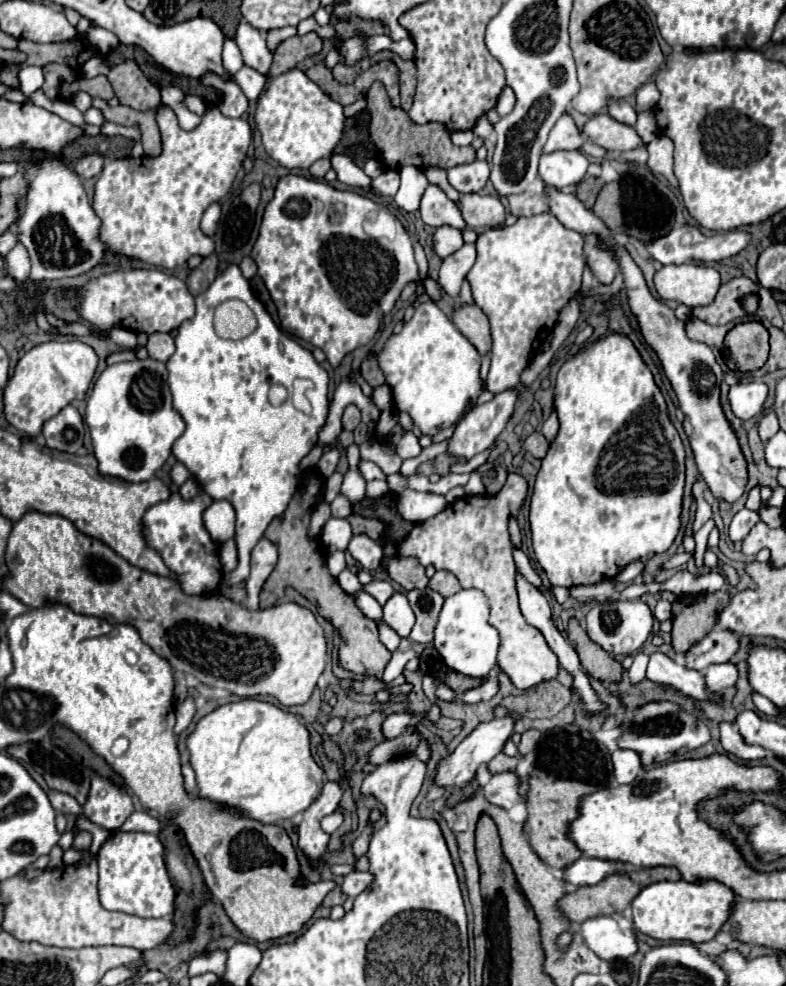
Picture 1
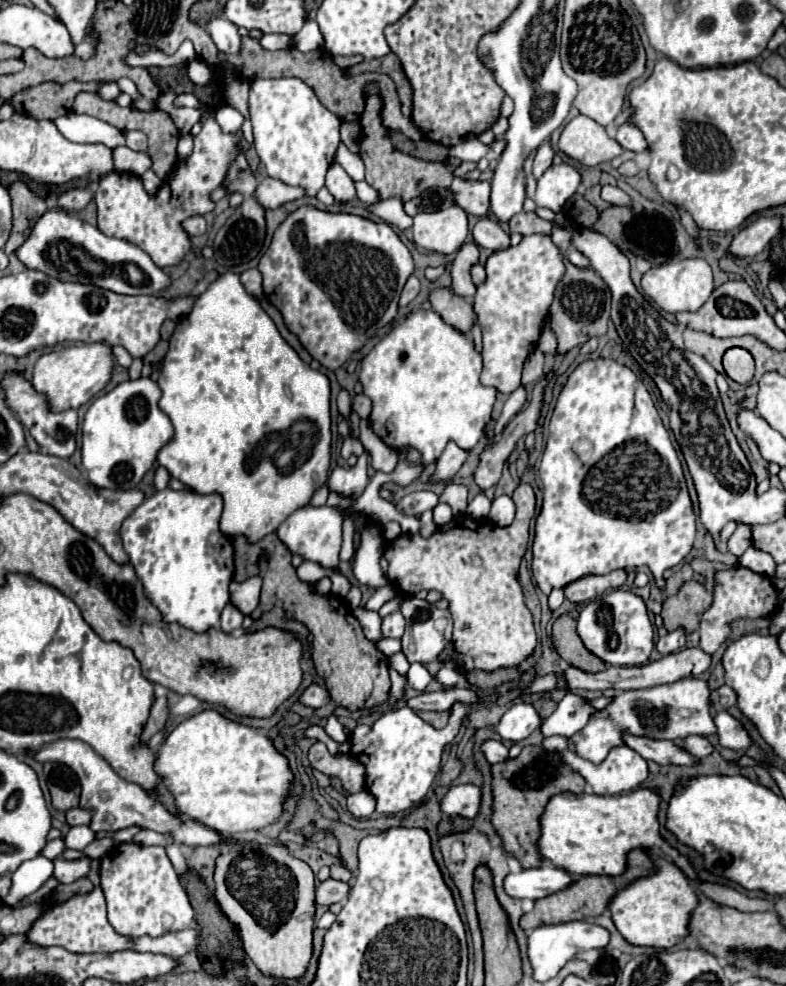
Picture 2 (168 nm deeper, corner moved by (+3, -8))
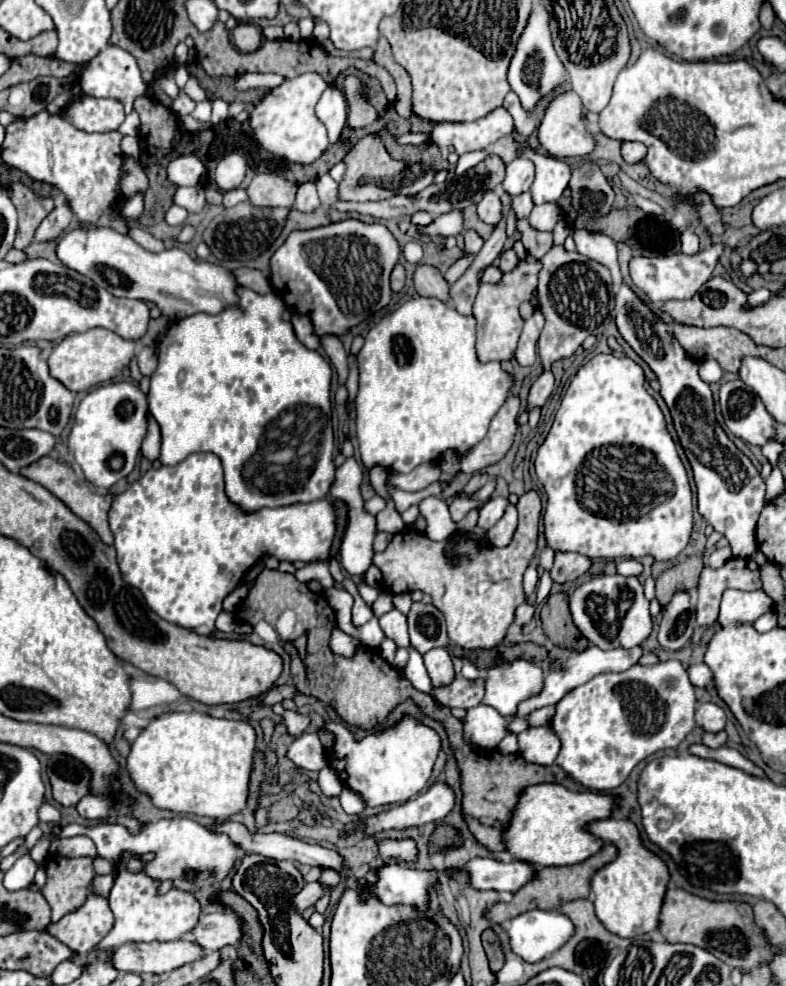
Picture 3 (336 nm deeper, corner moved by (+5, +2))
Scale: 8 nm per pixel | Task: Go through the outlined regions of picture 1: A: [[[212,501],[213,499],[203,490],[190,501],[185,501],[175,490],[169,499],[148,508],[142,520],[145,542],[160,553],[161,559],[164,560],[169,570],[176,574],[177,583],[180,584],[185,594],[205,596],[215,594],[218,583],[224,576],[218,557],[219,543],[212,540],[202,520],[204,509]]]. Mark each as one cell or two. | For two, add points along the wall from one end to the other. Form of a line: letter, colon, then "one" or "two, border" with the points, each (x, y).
A: one

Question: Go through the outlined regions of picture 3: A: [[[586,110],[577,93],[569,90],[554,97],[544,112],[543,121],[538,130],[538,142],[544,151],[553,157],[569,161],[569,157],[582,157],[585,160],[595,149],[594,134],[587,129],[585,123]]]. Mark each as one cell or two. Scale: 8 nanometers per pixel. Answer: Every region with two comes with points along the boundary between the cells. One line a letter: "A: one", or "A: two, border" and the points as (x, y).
A: one

